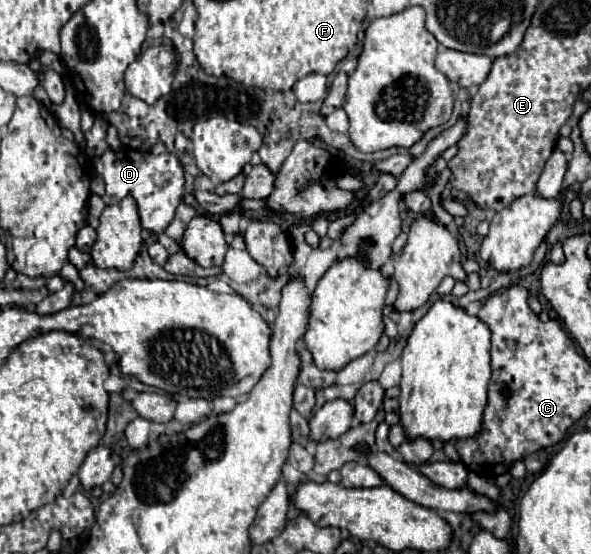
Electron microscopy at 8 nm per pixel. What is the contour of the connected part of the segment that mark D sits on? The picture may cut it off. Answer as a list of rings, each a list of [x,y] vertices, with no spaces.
[[[107,149],[95,159],[95,169],[97,175],[103,177],[105,181],[105,195],[103,201],[105,205],[115,205],[123,197],[131,195],[139,207],[139,217],[141,217],[141,227],[151,231],[151,233],[163,233],[167,225],[171,223],[177,205],[181,203],[183,197],[183,167],[179,159],[173,153],[143,153],[137,149],[125,149],[125,151],[111,151]]]

